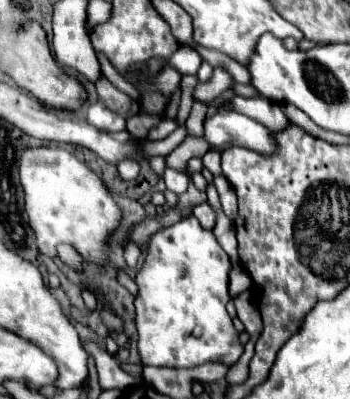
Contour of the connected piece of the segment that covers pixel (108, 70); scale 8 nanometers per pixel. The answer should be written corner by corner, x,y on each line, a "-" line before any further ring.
97,52
97,57
104,76
106,76
106,78
108,78
108,80
110,80
110,82
112,82
112,84
114,84
119,90
128,94
132,99
140,103
141,94
135,88
135,86
132,86
132,84
126,82
126,80
120,76
106,56

